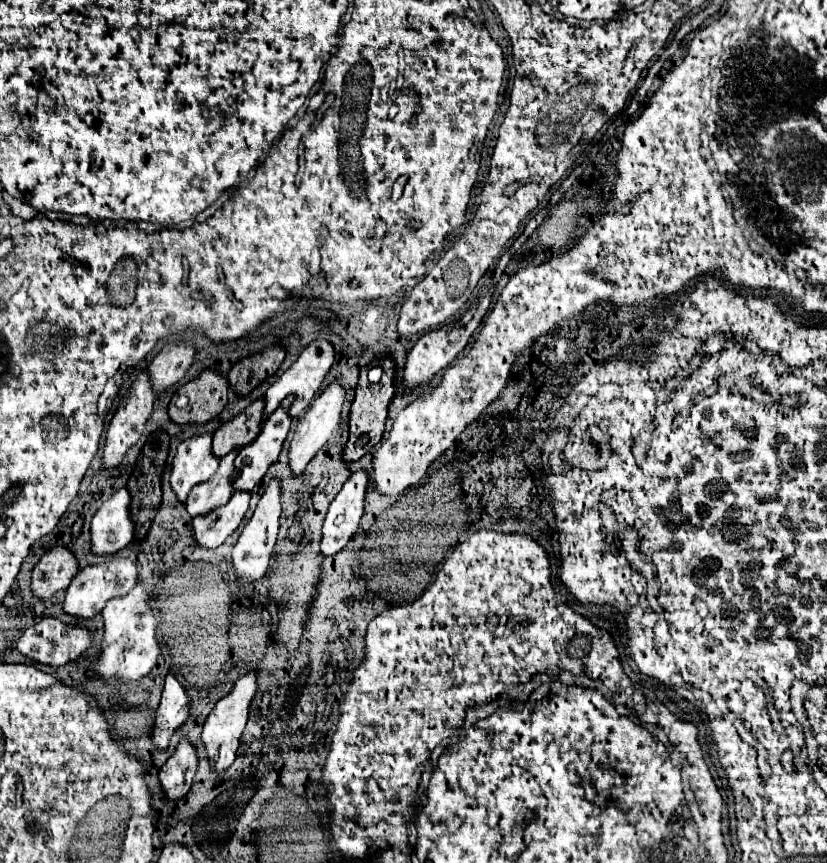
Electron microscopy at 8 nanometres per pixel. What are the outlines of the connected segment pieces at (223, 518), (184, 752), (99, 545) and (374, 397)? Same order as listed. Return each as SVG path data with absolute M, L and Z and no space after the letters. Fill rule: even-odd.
M235 492L233 498L223 506L217 508L211 516L201 516L191 520L191 532L195 542L205 548L213 550L219 548L233 530L241 524L247 508L249 508L249 492Z
M181 740L175 754L161 766L159 782L161 782L161 790L165 792L167 800L175 802L189 792L193 784L193 776L197 772L195 752L197 750L187 740Z
M125 488L115 492L107 500L91 522L91 552L93 554L115 554L123 550L135 532L135 524L129 512L131 496Z
M381 358L381 362L377 362L377 366L381 364L383 374L381 380L377 384L371 384L367 380L367 372L369 370L361 370L359 376L359 384L355 390L355 400L351 404L351 422L349 422L349 440L343 448L343 460L345 462L355 462L359 458L363 458L383 436L383 426L387 420L387 406L395 396L395 384L393 384L393 360L391 358Z

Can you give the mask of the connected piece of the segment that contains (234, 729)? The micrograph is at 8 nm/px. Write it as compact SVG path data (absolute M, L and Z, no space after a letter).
M249 672L243 678L237 680L237 684L233 686L231 694L225 696L223 700L217 702L217 706L213 708L213 712L207 716L205 724L203 724L203 732L201 732L201 742L207 750L207 758L213 762L217 776L223 776L223 772L235 762L237 758L237 750L239 750L239 740L241 740L241 732L247 724L249 718L249 704L251 698L257 690L257 674Z

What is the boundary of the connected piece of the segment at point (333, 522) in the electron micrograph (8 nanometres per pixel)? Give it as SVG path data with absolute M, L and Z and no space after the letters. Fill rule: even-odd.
M355 472L337 498L331 502L329 512L323 522L323 538L321 538L321 554L333 556L345 548L351 536L359 528L359 520L363 516L363 502L367 490L367 474Z

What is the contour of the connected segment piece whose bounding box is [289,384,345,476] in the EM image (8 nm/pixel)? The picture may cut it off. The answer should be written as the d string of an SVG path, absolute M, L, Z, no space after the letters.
M329 384L329 388L319 398L315 398L311 402L309 410L299 418L299 424L295 428L295 436L293 436L291 448L289 448L289 466L291 466L293 476L301 476L305 472L311 458L319 452L319 448L329 440L331 432L339 426L343 402L345 402L345 390L339 384Z

